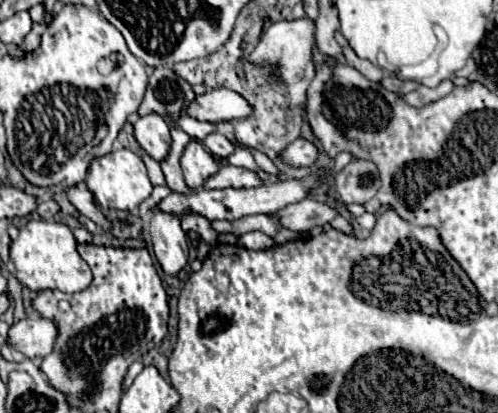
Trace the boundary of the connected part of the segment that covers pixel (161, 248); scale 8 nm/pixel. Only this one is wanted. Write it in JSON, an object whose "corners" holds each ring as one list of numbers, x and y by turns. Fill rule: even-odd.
{"corners":[[153,211,151,217,151,239,153,251,161,269,169,277,177,277,187,263,187,233,181,229,175,215]]}

